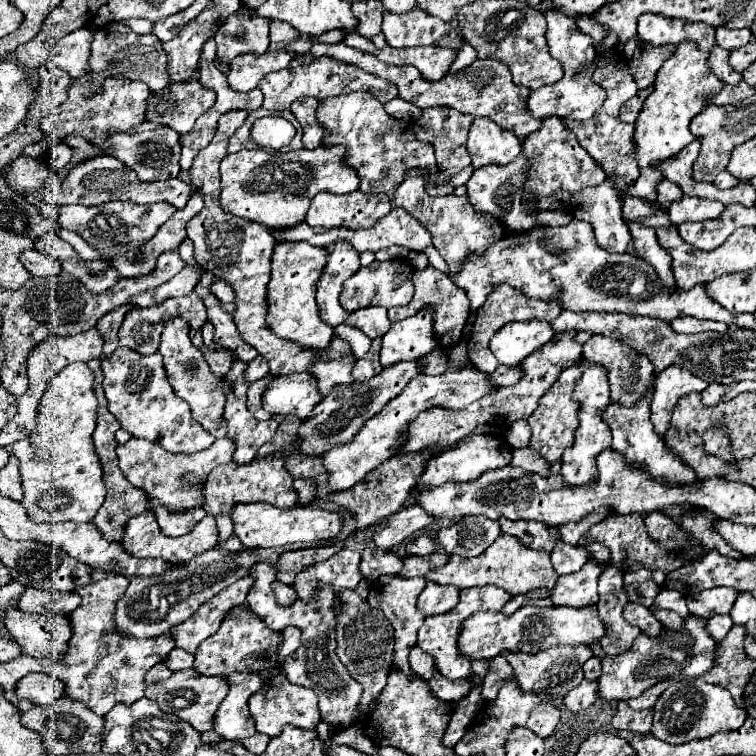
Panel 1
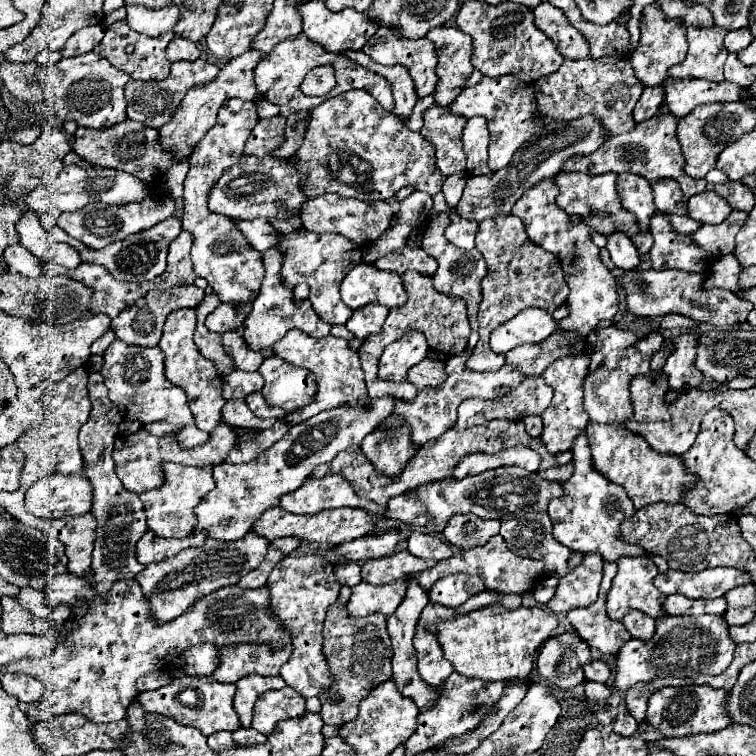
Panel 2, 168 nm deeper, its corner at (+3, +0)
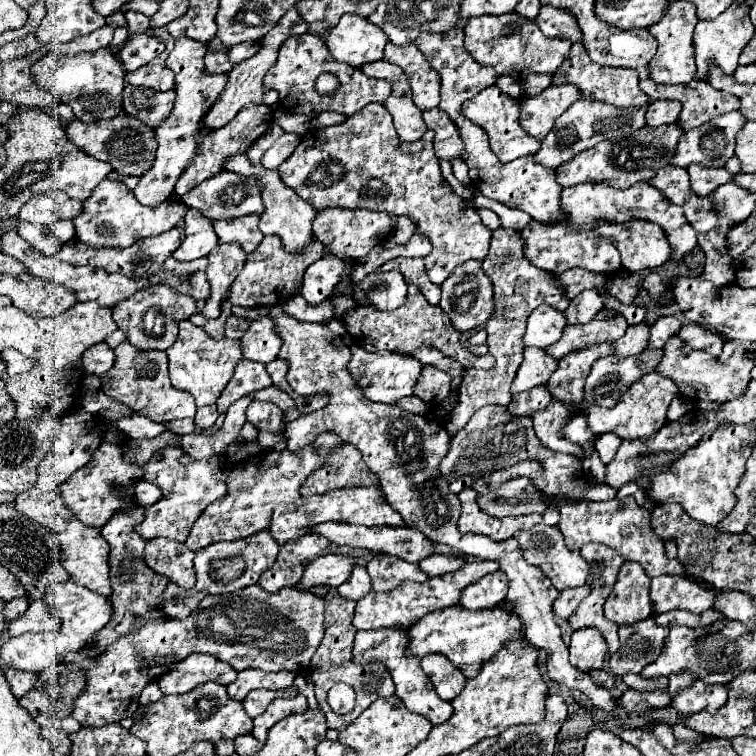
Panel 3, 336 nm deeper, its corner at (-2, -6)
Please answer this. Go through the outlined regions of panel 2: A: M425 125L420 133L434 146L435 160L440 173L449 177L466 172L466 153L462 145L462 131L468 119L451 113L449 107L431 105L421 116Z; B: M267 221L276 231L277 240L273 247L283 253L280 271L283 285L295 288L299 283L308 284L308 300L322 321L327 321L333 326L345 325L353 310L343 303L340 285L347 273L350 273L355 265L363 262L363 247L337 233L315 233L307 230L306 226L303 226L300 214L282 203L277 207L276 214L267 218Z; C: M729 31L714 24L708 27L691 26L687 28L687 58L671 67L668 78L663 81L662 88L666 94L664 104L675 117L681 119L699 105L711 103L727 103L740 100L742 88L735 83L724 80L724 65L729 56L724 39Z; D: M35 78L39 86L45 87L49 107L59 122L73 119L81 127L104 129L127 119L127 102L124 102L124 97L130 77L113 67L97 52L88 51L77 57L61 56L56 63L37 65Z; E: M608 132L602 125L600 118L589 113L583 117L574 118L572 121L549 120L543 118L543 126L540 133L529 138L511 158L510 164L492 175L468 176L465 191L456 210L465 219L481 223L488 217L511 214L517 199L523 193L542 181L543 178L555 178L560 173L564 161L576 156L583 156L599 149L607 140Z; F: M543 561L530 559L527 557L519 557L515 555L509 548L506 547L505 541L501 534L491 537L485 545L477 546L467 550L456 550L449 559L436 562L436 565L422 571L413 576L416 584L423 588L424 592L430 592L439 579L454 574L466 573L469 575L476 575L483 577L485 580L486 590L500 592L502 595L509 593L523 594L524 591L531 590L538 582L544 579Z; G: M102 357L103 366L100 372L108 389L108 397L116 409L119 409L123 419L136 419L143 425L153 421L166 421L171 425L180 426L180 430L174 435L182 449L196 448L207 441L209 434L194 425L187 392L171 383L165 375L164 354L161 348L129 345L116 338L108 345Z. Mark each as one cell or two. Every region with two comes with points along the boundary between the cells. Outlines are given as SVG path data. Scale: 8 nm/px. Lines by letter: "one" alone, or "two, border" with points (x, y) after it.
A: one
B: one
C: two, border (668, 78), (694, 76), (716, 82), (723, 80)
D: one
E: one
F: one
G: one

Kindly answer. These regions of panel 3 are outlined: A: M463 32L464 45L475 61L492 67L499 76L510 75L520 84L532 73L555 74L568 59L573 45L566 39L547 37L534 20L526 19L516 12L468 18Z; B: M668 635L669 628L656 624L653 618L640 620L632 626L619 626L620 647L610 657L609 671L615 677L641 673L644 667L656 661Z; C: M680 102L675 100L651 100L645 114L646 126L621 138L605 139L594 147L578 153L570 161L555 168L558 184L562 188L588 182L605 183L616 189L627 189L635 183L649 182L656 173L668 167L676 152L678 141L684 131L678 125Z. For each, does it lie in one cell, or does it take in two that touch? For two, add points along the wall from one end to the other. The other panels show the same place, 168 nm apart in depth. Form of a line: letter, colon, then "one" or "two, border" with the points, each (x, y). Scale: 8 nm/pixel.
A: one
B: one
C: two, border (676, 122), (660, 124), (655, 127), (646, 126)

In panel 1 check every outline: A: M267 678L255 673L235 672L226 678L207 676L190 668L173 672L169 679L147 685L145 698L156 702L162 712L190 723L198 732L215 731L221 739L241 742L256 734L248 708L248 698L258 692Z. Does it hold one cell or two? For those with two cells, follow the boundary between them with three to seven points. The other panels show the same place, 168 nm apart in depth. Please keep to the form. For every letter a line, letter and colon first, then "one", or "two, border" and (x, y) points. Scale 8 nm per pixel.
A: two, border (225, 678), (228, 690), (210, 719), (211, 729)

